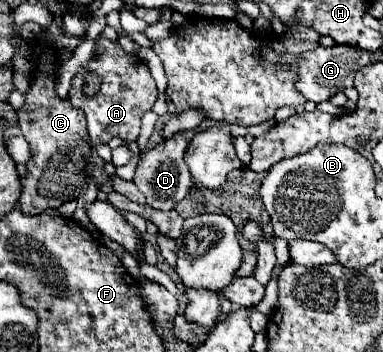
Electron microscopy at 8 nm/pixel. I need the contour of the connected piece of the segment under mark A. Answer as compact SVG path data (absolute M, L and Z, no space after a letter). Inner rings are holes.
M102 39L102 53L92 57L86 66L86 71L80 71L72 79L72 87L68 97L74 101L78 109L84 111L88 119L88 135L92 145L108 143L112 137L120 137L122 141L136 141L140 133L140 119L144 111L150 111L152 105L158 99L158 89L156 81L152 79L146 63L140 59L140 63L130 63L132 57L120 49L120 45L114 45L106 39ZM88 71L96 73L102 83L100 91L96 95L86 95L82 91L84 87L84 77Z

